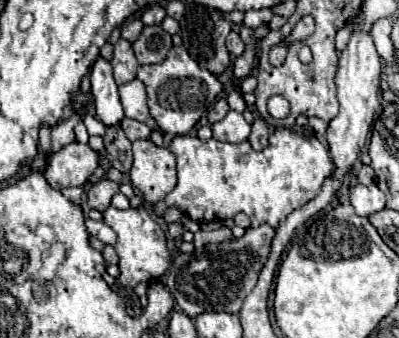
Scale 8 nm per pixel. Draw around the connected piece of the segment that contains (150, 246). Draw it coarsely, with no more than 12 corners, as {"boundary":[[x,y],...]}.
{"boundary":[[108,208],[122,286],[158,280],[172,264],[146,208]]}

